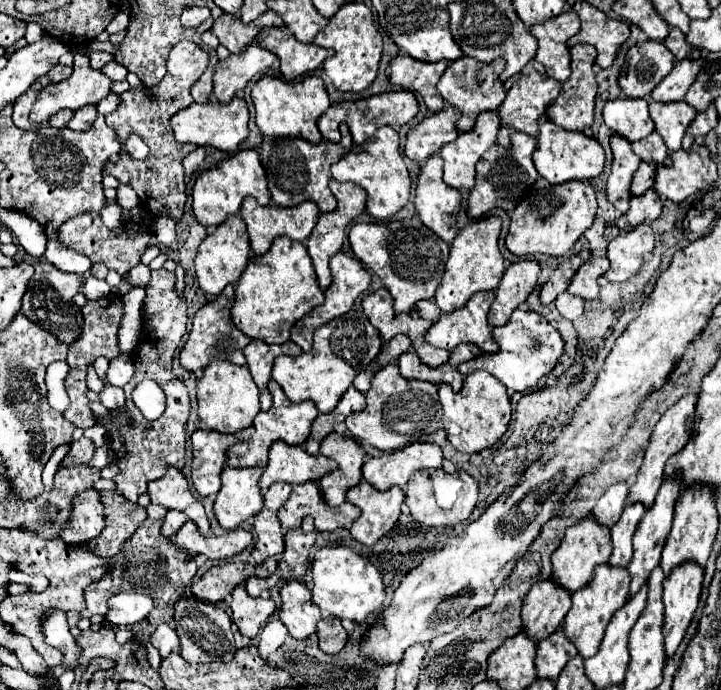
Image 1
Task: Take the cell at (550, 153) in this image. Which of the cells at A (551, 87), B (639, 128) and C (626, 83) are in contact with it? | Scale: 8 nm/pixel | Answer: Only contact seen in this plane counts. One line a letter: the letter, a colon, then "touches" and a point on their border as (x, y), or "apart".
A: touches (538, 125)
B: apart
C: apart

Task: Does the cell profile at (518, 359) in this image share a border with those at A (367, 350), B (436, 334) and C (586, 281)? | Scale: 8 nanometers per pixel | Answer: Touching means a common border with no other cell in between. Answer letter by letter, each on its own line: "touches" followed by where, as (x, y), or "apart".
A: apart
B: touches (492, 352)
C: apart

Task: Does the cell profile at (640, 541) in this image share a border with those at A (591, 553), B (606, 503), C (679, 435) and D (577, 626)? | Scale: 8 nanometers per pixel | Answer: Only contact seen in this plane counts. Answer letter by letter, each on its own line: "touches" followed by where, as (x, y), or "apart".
A: apart
B: apart
C: touches (657, 494)
D: touches (630, 581)

